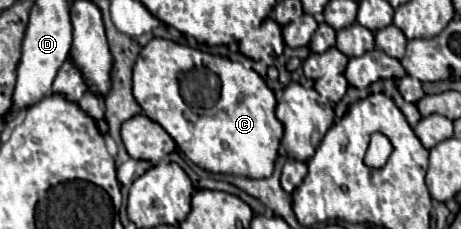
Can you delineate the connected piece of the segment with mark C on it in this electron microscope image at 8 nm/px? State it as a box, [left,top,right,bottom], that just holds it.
[133,38,283,178]

